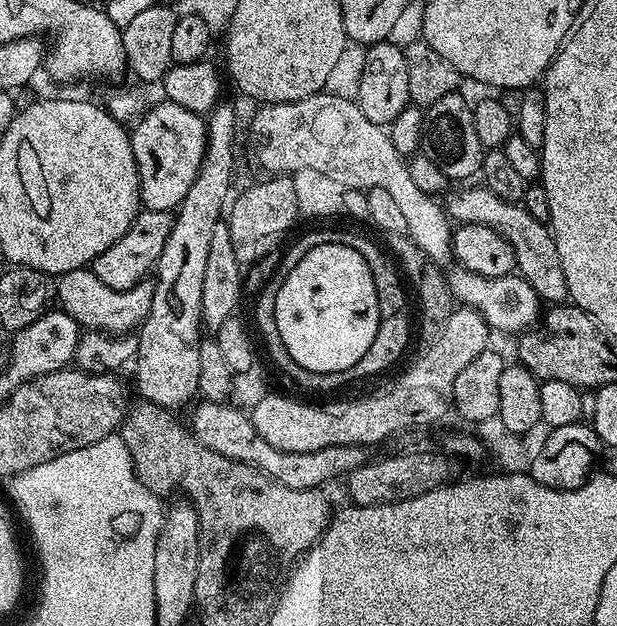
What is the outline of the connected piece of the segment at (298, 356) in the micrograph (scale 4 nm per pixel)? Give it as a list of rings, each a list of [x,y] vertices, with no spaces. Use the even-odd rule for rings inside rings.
[[[340,242],[313,247],[284,280],[276,297],[275,317],[276,331],[280,331],[284,347],[288,347],[289,355],[300,367],[310,372],[338,372],[352,367],[368,351],[381,319],[376,283],[372,283],[372,271],[368,271],[364,255]]]

